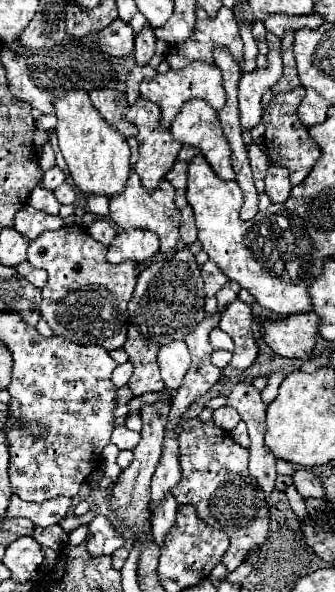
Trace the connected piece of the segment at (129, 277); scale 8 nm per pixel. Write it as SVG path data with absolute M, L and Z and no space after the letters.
M79 225L71 227L61 227L57 231L47 231L33 243L29 243L27 249L27 261L33 267L45 269L49 279L47 285L41 289L41 317L51 325L55 335L61 335L69 341L75 343L85 343L85 345L101 345L107 351L123 347L127 339L127 303L131 299L131 293L135 289L137 273L135 273L135 263L133 261L123 261L117 265L111 265L107 259L107 247L95 241L93 237L87 235L87 231Z

